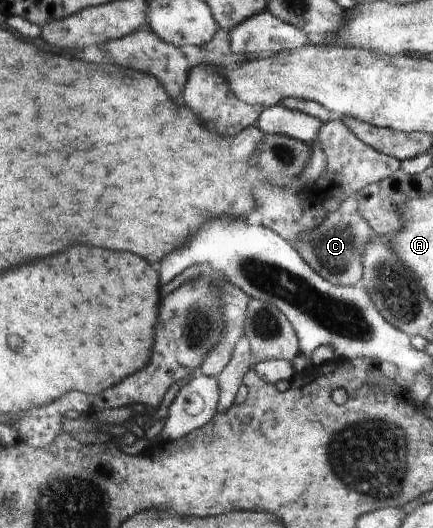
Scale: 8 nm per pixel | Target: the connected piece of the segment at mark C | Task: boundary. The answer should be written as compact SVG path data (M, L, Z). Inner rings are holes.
M353 195L341 201L334 212L327 214L326 218L302 236L294 247L323 279L330 280L332 284L355 286L360 284L363 273L361 254L372 235L371 226L358 210L358 199Z

